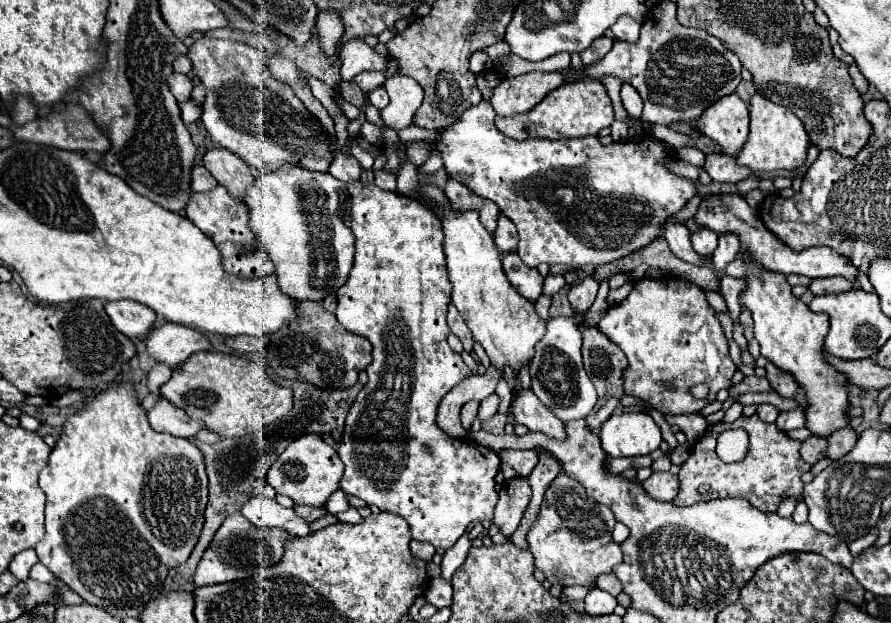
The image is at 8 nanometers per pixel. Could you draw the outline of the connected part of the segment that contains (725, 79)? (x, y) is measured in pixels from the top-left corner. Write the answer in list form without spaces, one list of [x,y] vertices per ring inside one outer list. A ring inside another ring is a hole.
[[[661,1],[657,3],[643,27],[641,27],[641,37],[637,43],[625,43],[625,41],[615,41],[613,49],[595,65],[583,65],[581,73],[577,73],[573,67],[559,71],[567,81],[581,81],[581,79],[603,79],[607,75],[613,75],[621,79],[623,83],[633,85],[641,99],[645,101],[645,113],[641,115],[641,121],[645,123],[657,123],[657,125],[667,125],[671,121],[697,121],[697,117],[703,115],[703,111],[719,101],[725,95],[735,93],[735,87],[741,83],[741,61],[735,53],[723,47],[723,43],[707,35],[701,29],[687,29],[683,27],[677,17],[675,17],[675,3],[673,1]]]

